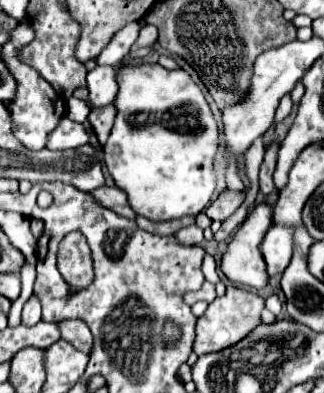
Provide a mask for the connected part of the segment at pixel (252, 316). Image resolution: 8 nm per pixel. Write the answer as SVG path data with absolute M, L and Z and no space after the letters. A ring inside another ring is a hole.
M227 286L225 294L221 298L215 298L207 312L197 320L195 326L195 342L193 342L193 352L197 356L201 354L211 354L211 352L219 352L225 350L233 344L237 344L241 338L245 338L253 328L257 328L261 324L261 310L265 308L265 300L253 292L253 290L245 290L245 288L237 288L237 286Z

